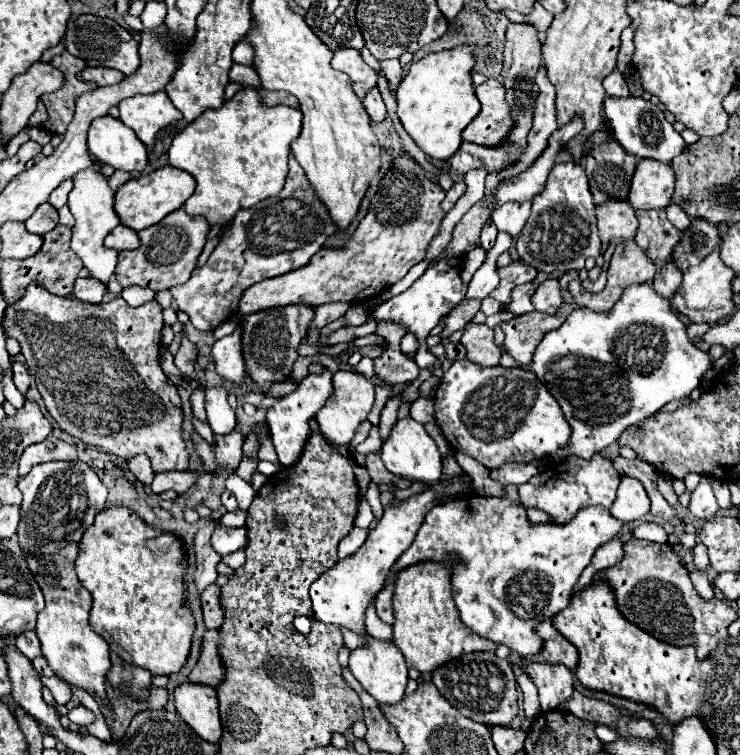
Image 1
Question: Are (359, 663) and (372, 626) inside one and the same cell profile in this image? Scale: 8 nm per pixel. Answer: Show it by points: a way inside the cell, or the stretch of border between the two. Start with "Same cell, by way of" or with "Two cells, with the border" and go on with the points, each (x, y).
Two cells, with the border (366, 633), (370, 634), (372, 638), (380, 640), (380, 642), (393, 643)

